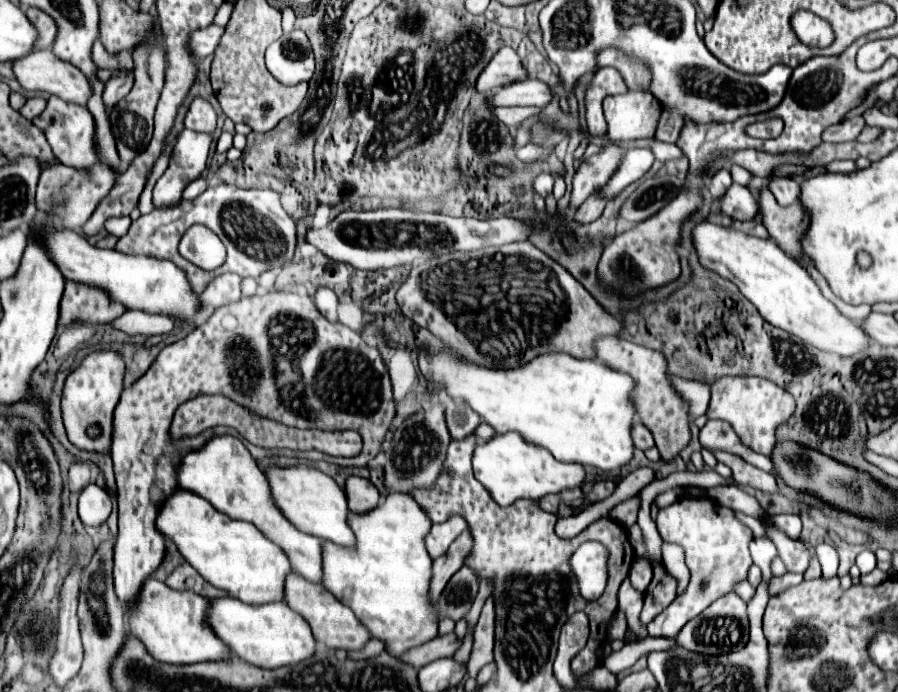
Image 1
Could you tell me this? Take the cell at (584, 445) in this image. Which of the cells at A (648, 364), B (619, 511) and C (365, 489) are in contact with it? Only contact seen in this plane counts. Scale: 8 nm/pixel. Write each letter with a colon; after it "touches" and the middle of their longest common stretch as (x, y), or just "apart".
A: touches (630, 376)
B: apart
C: apart

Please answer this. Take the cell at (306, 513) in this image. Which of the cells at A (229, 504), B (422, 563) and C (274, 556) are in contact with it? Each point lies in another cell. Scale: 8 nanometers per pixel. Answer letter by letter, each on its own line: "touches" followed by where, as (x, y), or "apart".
A: touches (285, 515)
B: touches (353, 533)
C: apart

